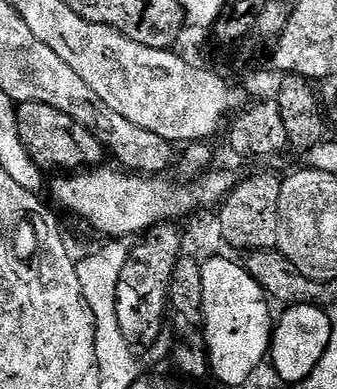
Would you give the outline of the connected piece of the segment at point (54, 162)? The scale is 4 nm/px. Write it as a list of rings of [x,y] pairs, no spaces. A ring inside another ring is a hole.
[[[19,102],[16,106],[16,124],[20,132],[20,140],[24,140],[24,148],[28,156],[32,156],[39,168],[54,172],[78,172],[83,168],[94,168],[104,158],[104,147],[101,140],[84,124],[76,124],[72,116],[64,116],[64,112],[56,112],[56,108],[48,108],[48,104],[35,102]]]

